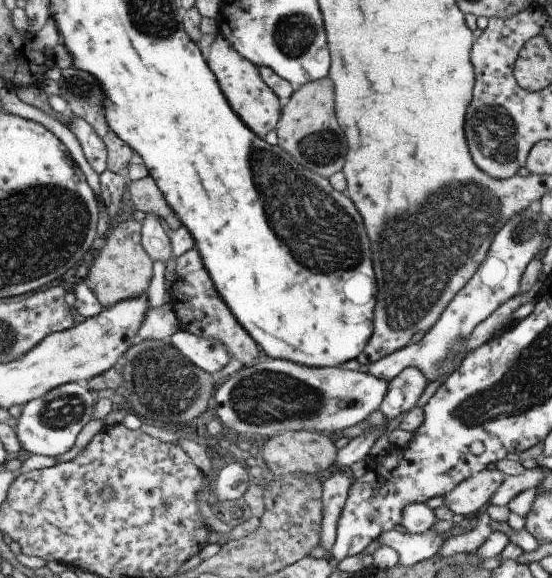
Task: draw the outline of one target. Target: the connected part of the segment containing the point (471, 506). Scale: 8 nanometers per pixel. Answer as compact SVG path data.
M483 469L477 474L457 483L457 486L444 495L444 505L454 513L454 518L464 516L474 518L481 510L488 505L490 496L499 488L503 482L503 473L498 469Z

